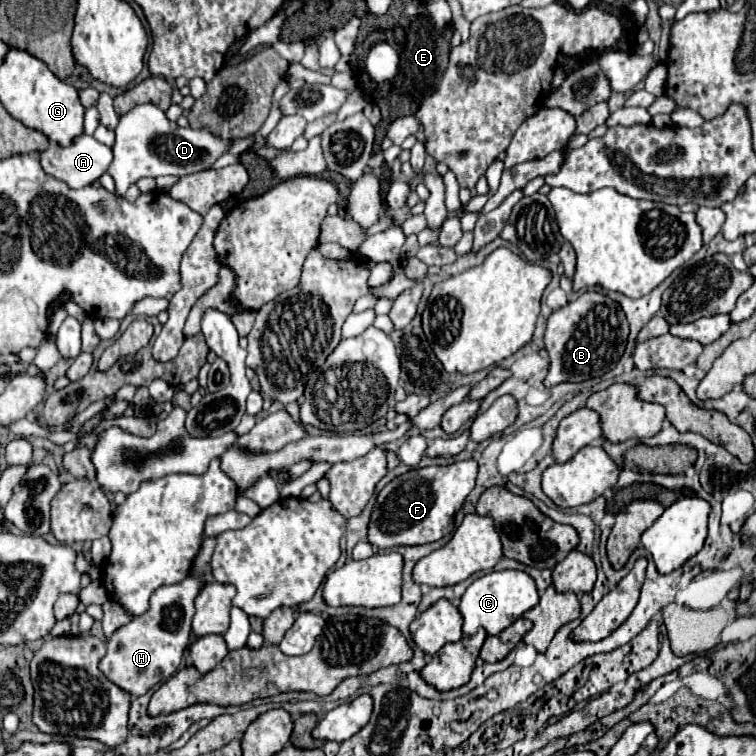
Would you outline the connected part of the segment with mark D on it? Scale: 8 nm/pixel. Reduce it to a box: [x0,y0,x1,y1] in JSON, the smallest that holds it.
[107,105,229,197]

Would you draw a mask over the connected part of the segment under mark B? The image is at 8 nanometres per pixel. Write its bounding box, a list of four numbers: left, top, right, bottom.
[545,291,629,387]

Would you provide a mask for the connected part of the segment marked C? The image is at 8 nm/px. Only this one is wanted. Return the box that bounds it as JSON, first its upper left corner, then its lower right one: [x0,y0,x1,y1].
[459,571,539,637]

